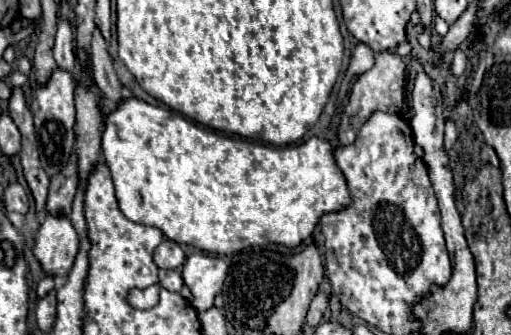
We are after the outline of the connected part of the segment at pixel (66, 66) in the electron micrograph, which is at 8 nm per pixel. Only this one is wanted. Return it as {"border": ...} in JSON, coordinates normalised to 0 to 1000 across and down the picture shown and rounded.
{"border":[[[115,60],[112,78],[112,107],[108,107],[108,143],[104,143],[104,167],[115,203],[143,215],[147,197],[147,131],[143,131],[143,78],[131,60]]]}

